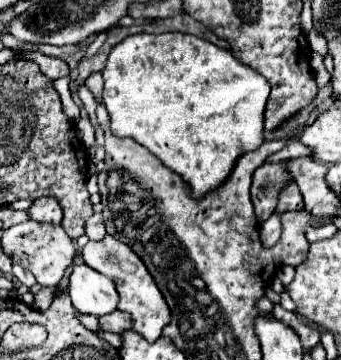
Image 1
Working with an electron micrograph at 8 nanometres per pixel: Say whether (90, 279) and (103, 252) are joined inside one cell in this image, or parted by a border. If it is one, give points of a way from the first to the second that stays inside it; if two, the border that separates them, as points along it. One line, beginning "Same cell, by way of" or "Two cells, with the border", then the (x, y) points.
Two cells, with the border (85, 263), (90, 268), (96, 270), (96, 272), (110, 278), (115, 284), (117, 295), (119, 296), (117, 309)

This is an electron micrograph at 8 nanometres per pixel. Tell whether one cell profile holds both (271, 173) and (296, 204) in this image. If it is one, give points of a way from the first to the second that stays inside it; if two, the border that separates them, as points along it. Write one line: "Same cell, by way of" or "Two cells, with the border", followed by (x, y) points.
Two cells, with the border (275, 213), (275, 209), (277, 209), (277, 197), (280, 195), (281, 187), (285, 185), (286, 182), (290, 183), (291, 181), (293, 181)

